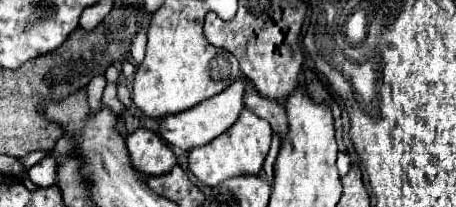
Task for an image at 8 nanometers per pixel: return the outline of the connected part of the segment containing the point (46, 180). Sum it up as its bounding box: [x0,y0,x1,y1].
[28,155,58,187]

